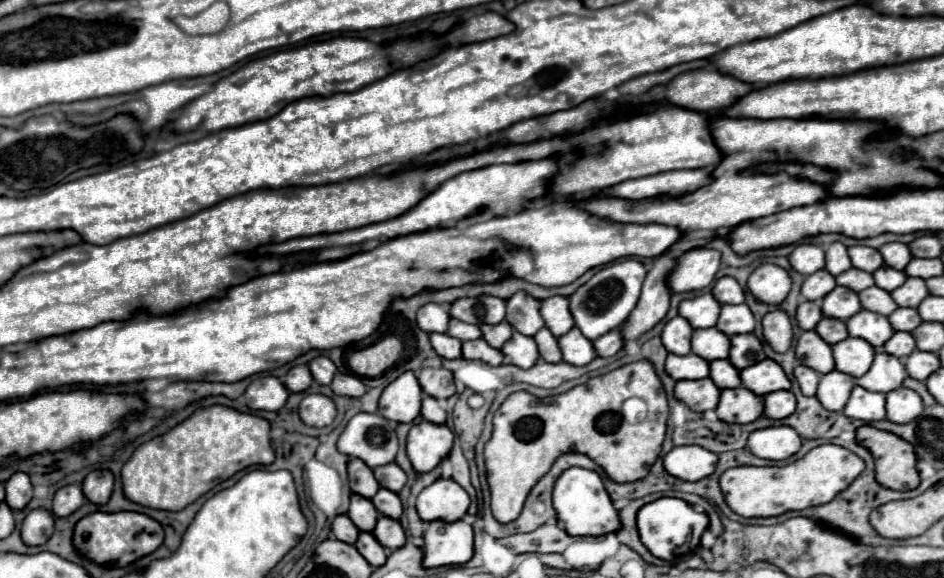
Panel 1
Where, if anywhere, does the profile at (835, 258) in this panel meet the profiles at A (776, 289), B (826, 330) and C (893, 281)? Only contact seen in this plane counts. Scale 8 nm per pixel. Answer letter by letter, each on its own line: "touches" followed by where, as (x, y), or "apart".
A: apart
B: apart
C: apart

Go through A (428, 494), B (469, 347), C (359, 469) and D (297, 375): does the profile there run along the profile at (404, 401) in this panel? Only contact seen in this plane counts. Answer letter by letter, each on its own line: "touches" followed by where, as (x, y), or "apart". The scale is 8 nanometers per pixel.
A: apart
B: apart
C: apart
D: apart

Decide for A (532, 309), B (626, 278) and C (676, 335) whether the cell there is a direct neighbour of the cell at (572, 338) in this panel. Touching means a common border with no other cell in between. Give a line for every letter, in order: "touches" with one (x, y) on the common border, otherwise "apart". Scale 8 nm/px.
A: apart
B: touches (584, 333)
C: apart

